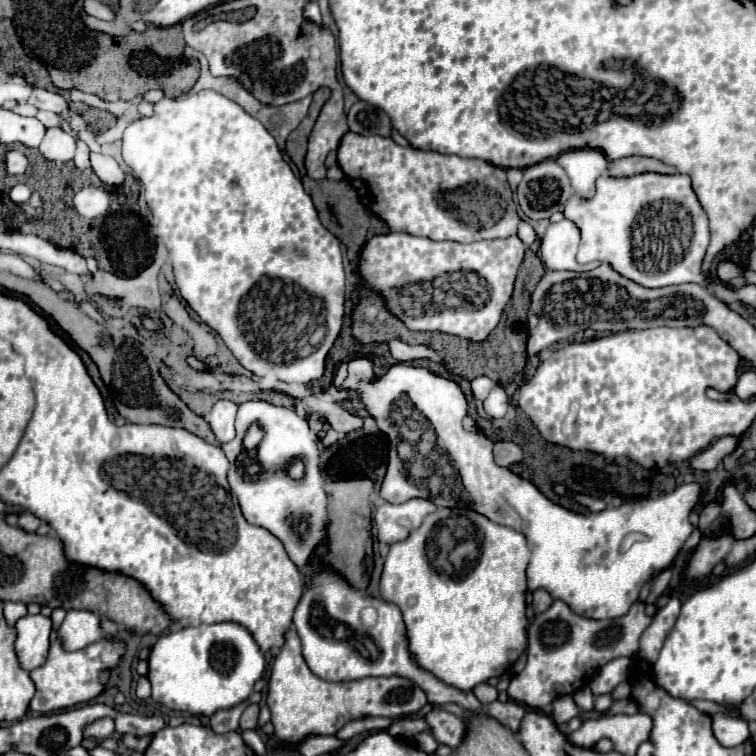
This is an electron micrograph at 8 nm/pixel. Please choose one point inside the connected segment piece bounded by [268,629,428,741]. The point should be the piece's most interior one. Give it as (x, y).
(301, 703)

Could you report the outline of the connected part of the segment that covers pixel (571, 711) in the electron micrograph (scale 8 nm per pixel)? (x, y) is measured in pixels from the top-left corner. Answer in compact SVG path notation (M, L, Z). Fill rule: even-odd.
M564 695L564 697L560 697L560 699L554 701L552 719L554 719L556 723L564 723L564 721L576 717L578 711L580 711L580 709L578 709L578 705L574 703L574 699L572 699L570 695Z

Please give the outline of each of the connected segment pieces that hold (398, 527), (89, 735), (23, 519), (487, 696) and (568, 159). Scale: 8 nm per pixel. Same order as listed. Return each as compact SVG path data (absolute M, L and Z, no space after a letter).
M410 499L400 505L382 503L376 511L378 541L392 545L406 539L432 511L436 511L436 505L430 499Z
M98 719L96 723L90 723L84 727L84 737L86 739L96 739L102 741L114 733L114 721L112 719Z
M28 511L20 513L18 525L20 525L22 529L26 529L26 531L36 531L36 529L40 527L40 523L42 523L42 521L40 521L36 515L32 515L32 513L28 513Z
M480 683L480 687L476 687L476 691L472 691L482 703L490 703L490 701L494 701L496 699L496 695L498 695L498 691L496 691L496 687L492 687L492 685L488 685L488 683Z
M576 149L558 155L558 163L566 169L572 189L580 197L594 195L594 181L608 169L608 159L596 149Z

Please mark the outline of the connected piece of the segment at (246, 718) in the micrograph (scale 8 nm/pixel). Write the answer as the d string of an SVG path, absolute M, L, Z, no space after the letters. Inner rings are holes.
M256 703L248 705L246 711L242 713L240 727L242 727L242 729L256 729L256 727L258 727L258 713L260 713L260 707L258 707Z

